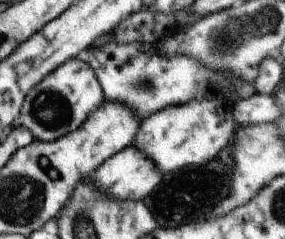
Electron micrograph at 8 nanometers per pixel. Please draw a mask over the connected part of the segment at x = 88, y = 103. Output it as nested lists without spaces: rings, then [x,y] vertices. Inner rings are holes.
[[[80,55],[63,63],[27,92],[18,122],[33,134],[35,140],[53,142],[77,130],[103,100],[103,88],[93,68],[86,62],[86,57]]]

